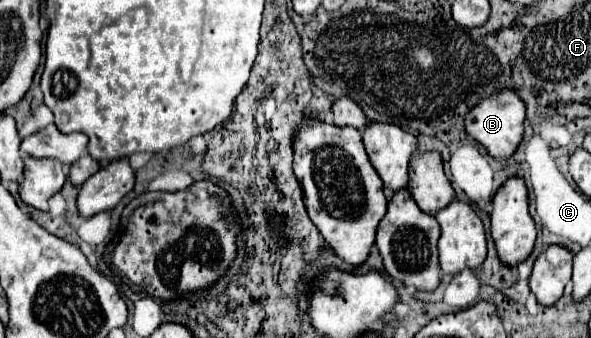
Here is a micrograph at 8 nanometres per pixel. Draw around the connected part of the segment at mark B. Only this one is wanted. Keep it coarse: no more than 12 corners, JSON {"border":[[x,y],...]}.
{"border":[[502,90],[468,112],[466,132],[492,158],[522,140],[524,102]]}

